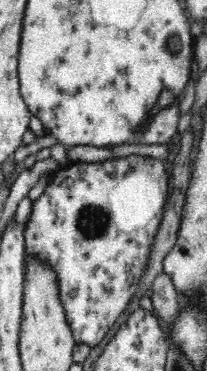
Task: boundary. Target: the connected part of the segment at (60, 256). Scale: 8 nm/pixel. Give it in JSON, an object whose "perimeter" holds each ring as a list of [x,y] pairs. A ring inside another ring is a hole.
{"perimeter":[[[129,155],[126,157],[119,157],[107,159],[105,161],[97,161],[86,163],[85,161],[70,163],[65,168],[59,168],[48,177],[46,187],[42,194],[32,202],[32,211],[29,213],[25,222],[24,228],[24,243],[25,243],[25,261],[24,264],[29,264],[31,261],[37,261],[45,267],[51,267],[55,271],[55,281],[57,281],[57,291],[59,291],[59,301],[63,305],[65,311],[65,319],[67,325],[73,333],[73,338],[77,343],[88,344],[90,347],[97,346],[103,337],[108,333],[108,330],[117,322],[117,319],[126,306],[131,302],[136,293],[139,279],[143,276],[143,271],[147,268],[149,257],[151,254],[152,244],[155,240],[165,203],[168,197],[169,189],[169,175],[165,166],[160,159],[155,157],[142,157],[141,155]]]}

